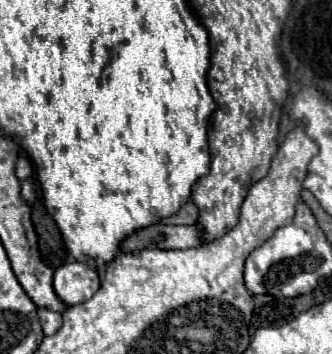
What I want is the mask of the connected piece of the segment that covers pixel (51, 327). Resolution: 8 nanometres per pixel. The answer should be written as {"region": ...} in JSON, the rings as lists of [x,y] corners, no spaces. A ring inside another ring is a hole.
{"region":[[[38,309],[38,317],[40,317],[40,323],[42,323],[42,331],[44,335],[54,335],[60,325],[62,325],[62,315],[60,313],[54,313],[50,309]]]}

